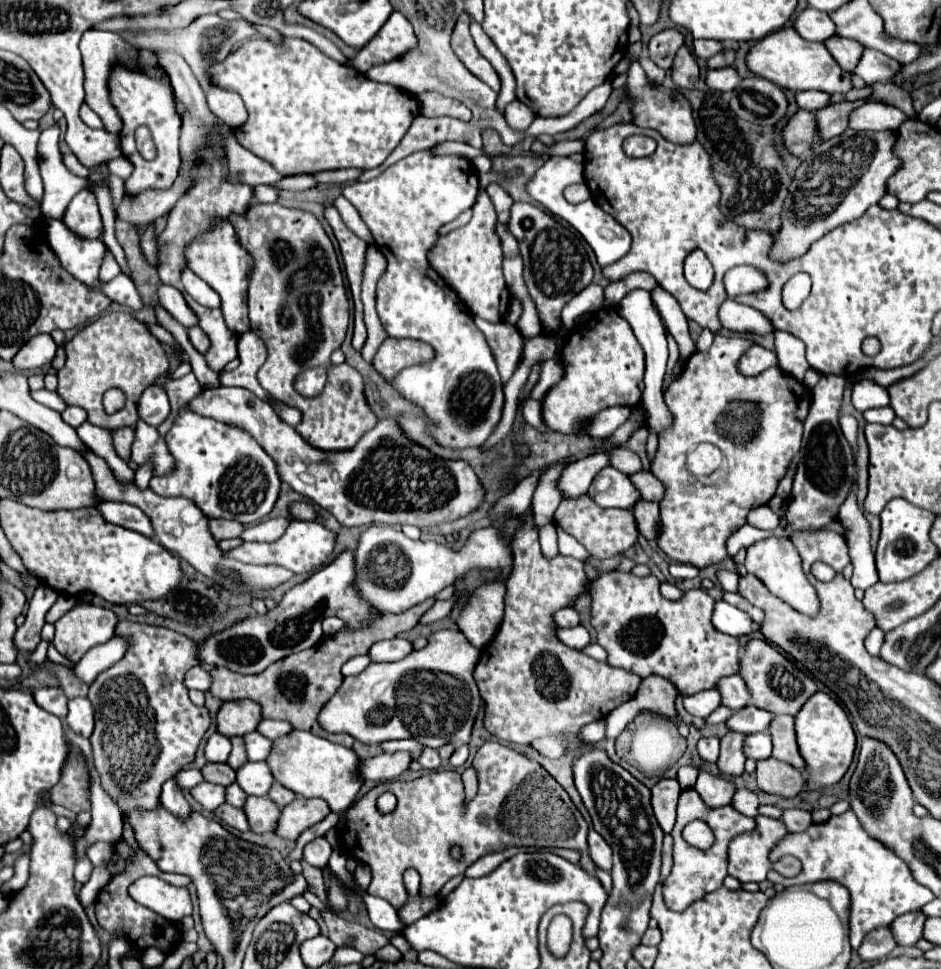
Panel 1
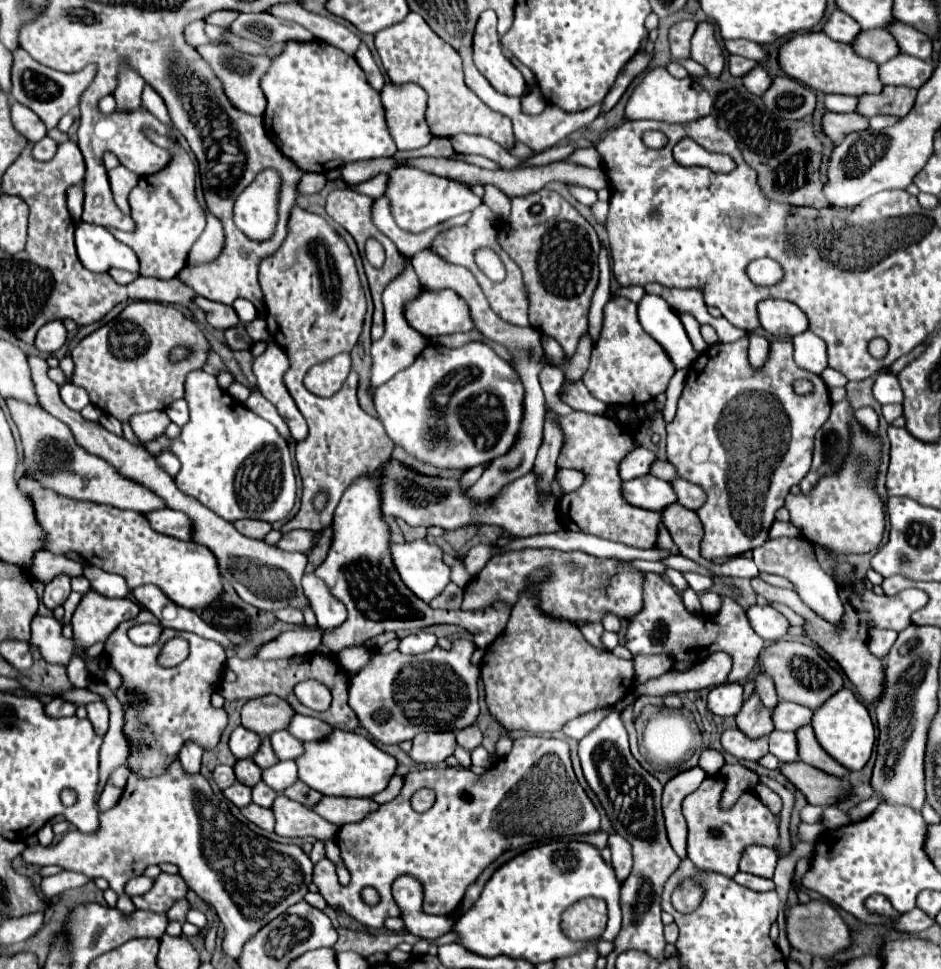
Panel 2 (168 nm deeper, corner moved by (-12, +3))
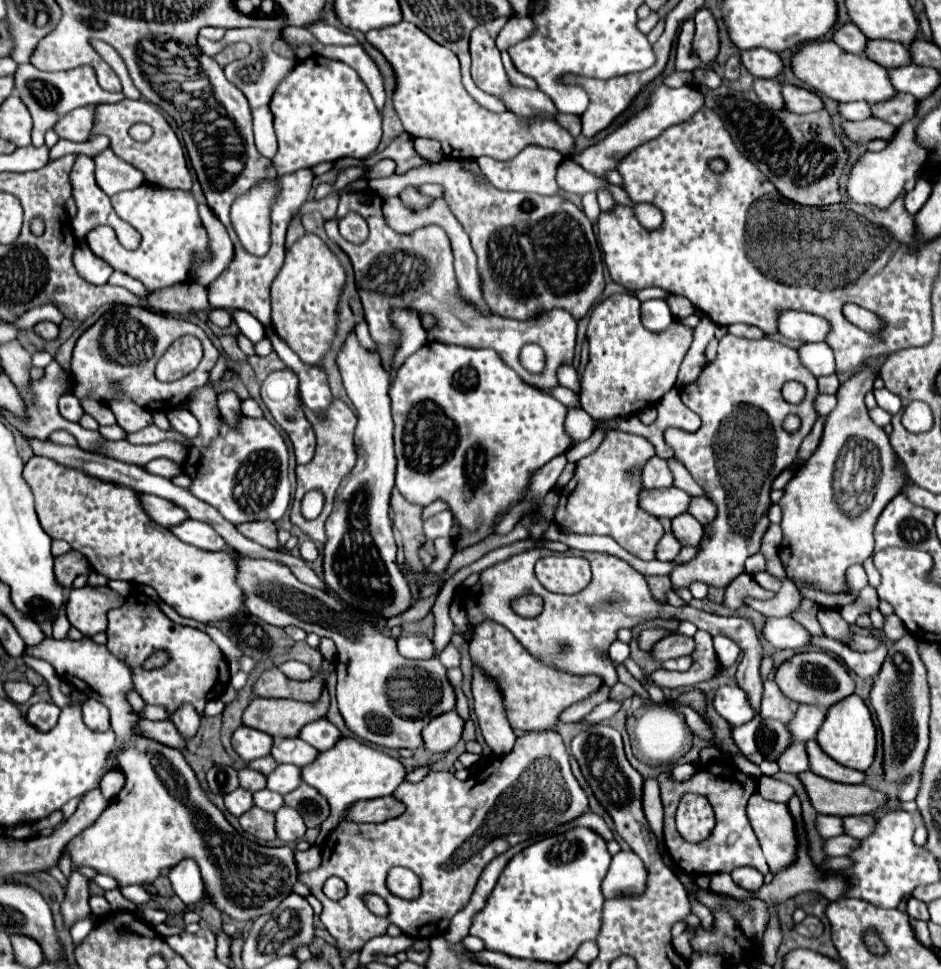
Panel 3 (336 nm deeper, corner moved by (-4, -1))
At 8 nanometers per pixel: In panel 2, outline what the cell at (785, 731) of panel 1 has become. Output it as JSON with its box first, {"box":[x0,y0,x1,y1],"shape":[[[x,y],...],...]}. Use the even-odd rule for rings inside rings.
{"box":[796,727,848,777],"shape":[[[802,727],[798,729],[796,733],[798,737],[798,751],[800,751],[800,761],[808,763],[808,765],[814,765],[816,769],[824,771],[824,773],[830,773],[830,775],[836,775],[836,777],[848,777],[848,769],[842,767],[836,759],[832,759],[822,747],[820,743],[816,741],[814,737],[814,731],[812,727]]]}

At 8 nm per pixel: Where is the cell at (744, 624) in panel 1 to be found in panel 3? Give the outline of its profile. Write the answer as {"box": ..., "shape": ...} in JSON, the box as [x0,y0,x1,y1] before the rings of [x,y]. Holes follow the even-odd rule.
{"box":[762,617,810,649],"shape":[[[768,617],[762,627],[762,639],[776,649],[800,649],[810,643],[810,633],[790,617]]]}

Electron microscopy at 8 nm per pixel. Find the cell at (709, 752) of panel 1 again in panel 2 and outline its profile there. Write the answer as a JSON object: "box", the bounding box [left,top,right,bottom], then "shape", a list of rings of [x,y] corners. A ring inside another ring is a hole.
{"box":[722,729,768,761],"shape":[[[728,729],[722,733],[722,745],[728,753],[738,759],[752,759],[758,761],[768,753],[768,737],[750,739],[740,729]]]}

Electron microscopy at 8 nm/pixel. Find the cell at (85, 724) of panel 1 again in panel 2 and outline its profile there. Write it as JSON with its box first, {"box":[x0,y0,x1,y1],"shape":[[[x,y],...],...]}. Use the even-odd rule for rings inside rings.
{"box":[86,701,108,737],"shape":[[[98,701],[98,703],[88,703],[86,709],[88,709],[88,719],[92,721],[96,735],[104,737],[108,731],[108,707],[102,701]]]}

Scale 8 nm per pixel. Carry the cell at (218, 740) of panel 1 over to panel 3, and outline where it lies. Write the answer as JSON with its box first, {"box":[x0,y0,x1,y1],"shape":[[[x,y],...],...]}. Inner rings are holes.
{"box":[232,727,272,763],"shape":[[[238,727],[232,735],[232,749],[246,763],[268,755],[270,747],[272,747],[272,737],[250,727]]]}

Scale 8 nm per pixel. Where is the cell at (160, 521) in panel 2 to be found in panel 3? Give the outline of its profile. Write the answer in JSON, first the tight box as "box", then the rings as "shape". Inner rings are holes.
{"box":[168,519,226,551],"shape":[[[186,519],[178,525],[172,525],[168,527],[180,541],[188,543],[188,545],[194,545],[198,549],[206,549],[206,551],[222,551],[226,541],[210,527],[210,525],[204,525],[202,521],[192,521],[192,519]]]}

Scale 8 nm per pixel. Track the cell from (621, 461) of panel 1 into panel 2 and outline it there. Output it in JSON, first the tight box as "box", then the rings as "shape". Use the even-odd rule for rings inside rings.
{"box":[652,461,678,481],"shape":[[[656,461],[654,465],[652,465],[652,475],[654,477],[658,477],[658,479],[664,479],[664,481],[674,481],[674,479],[678,479],[678,473],[676,473],[676,469],[670,465],[670,461]]]}

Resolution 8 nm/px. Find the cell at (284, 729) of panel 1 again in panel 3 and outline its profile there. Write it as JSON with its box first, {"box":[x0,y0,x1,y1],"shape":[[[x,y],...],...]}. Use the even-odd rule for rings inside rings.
{"box":[298,719,340,751],"shape":[[[316,719],[316,721],[306,723],[300,729],[298,737],[310,743],[318,751],[326,751],[332,747],[332,743],[336,743],[336,739],[340,737],[340,731],[328,719]]]}

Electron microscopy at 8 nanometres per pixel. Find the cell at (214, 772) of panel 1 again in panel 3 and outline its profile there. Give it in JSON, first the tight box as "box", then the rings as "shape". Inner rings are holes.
{"box":[238,767,266,793],"shape":[[[244,767],[244,769],[238,771],[238,781],[240,781],[242,789],[248,789],[252,793],[266,787],[266,775],[262,775],[258,771],[252,771],[248,767]]]}

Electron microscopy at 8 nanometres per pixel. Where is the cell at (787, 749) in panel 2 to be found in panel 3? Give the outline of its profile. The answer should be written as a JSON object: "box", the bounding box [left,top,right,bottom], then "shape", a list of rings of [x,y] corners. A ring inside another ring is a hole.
{"box":[778,743,808,773],"shape":[[[792,743],[780,757],[778,767],[784,773],[802,773],[808,769],[808,755],[804,749],[804,743]]]}

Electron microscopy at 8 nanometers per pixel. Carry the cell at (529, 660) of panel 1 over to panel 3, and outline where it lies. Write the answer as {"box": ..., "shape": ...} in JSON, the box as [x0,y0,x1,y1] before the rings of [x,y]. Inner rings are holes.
{"box":[470,621,602,731],"shape":[[[484,621],[474,629],[476,637],[470,643],[470,657],[476,667],[480,667],[490,679],[496,681],[506,717],[512,729],[520,731],[548,731],[558,725],[562,711],[572,707],[574,703],[590,697],[594,691],[600,689],[602,677],[598,675],[570,675],[560,673],[558,669],[540,665],[516,637],[504,629],[504,625],[494,621]]]}

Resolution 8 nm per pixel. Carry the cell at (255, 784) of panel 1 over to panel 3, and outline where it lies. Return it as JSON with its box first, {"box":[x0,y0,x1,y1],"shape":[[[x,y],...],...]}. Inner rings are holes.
{"box":[268,765,302,795],"shape":[[[278,765],[268,775],[268,789],[276,791],[280,795],[290,793],[300,783],[302,783],[302,779],[300,779],[300,767],[296,767],[296,765]]]}

